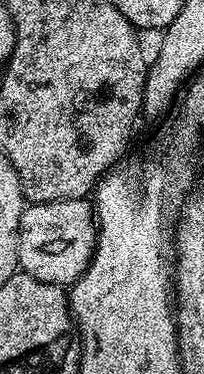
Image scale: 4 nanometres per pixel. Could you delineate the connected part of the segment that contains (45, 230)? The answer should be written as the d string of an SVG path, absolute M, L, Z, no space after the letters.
M63 199L25 206L18 237L19 270L38 281L62 288L76 282L88 267L96 249L96 216L88 199Z

